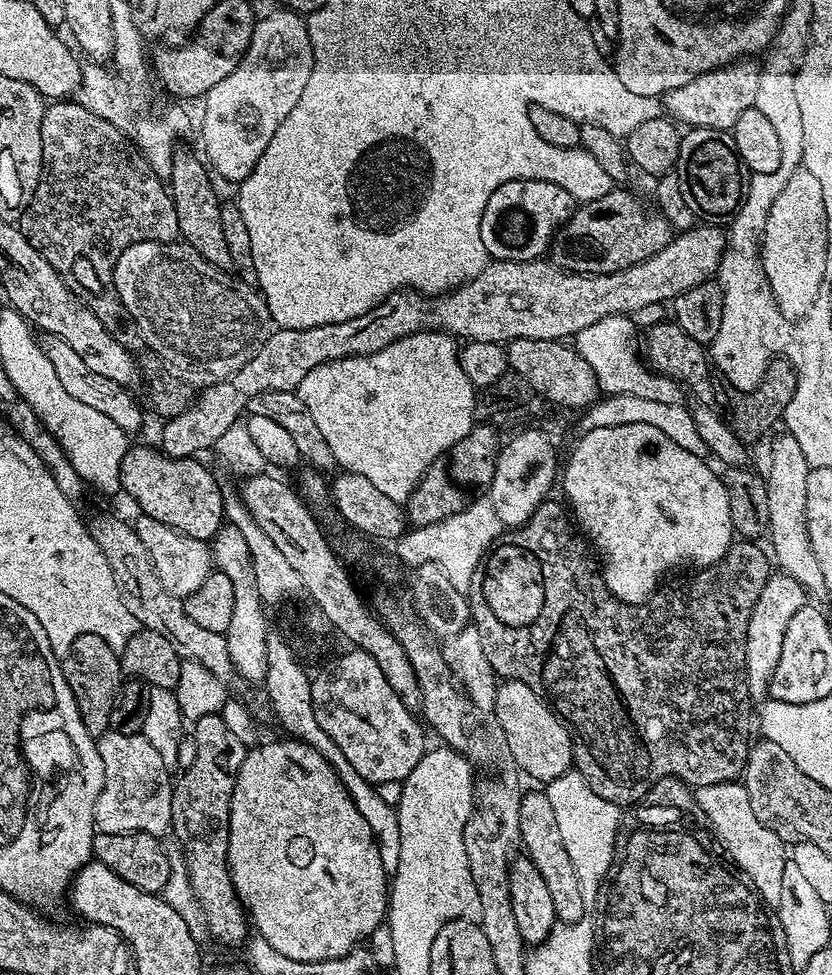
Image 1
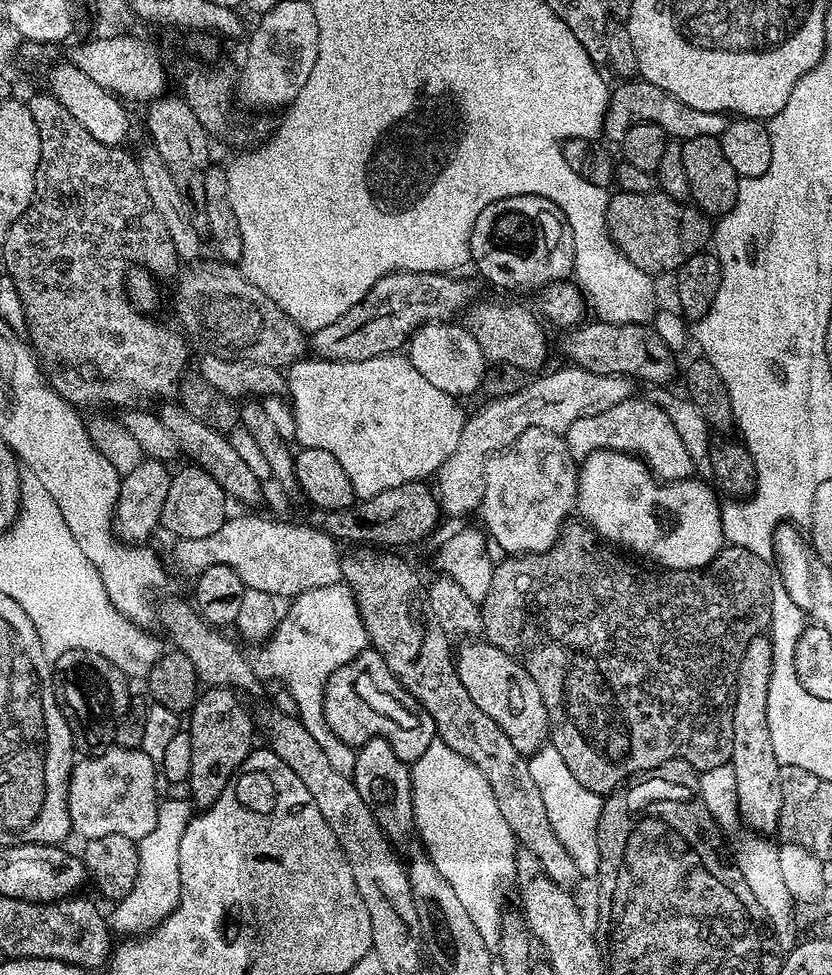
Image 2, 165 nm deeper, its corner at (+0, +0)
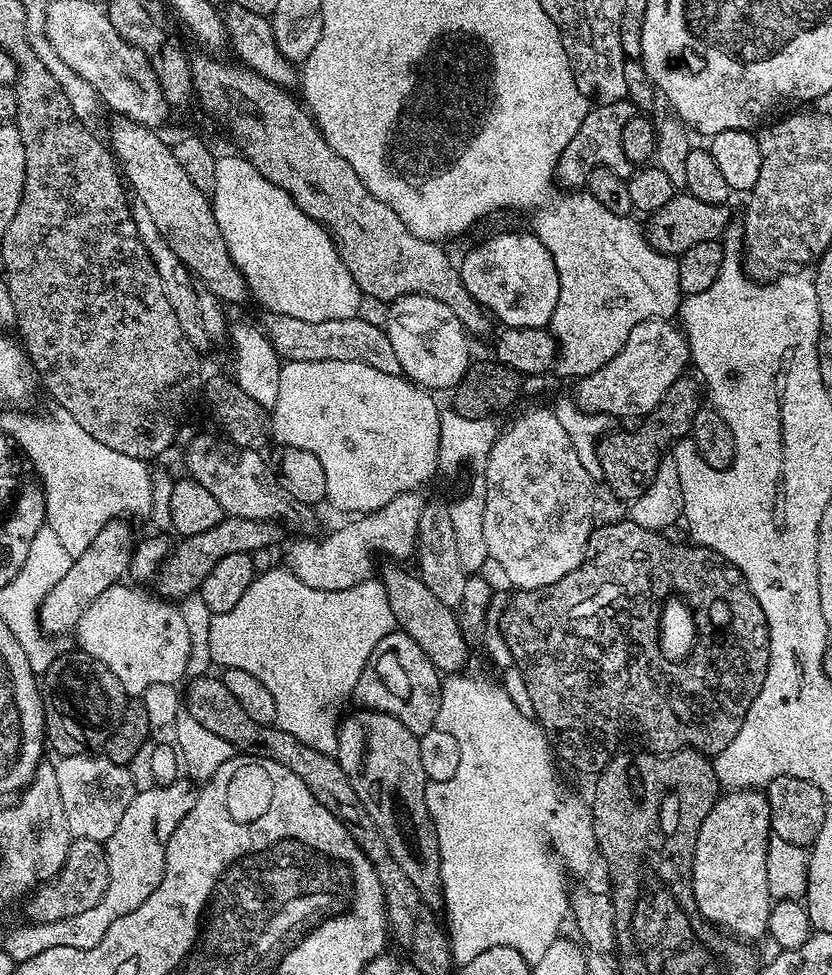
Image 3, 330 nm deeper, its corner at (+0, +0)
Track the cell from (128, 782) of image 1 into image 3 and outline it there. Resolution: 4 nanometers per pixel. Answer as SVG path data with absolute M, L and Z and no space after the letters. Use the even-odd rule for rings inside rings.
M89 754L86 756L65 756L56 764L58 774L58 794L62 794L62 810L66 810L66 826L70 826L70 834L73 838L81 840L90 838L105 842L118 827L137 790L131 780L129 769L123 764L110 762L103 754Z

